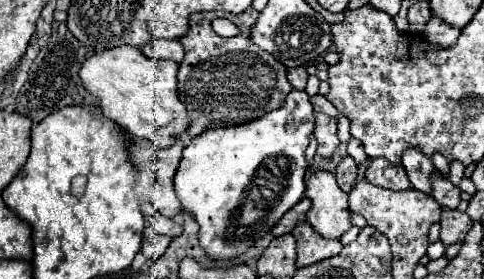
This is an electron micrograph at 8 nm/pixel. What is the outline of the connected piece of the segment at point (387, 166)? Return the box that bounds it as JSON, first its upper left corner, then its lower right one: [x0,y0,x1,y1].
[365,159,411,191]

